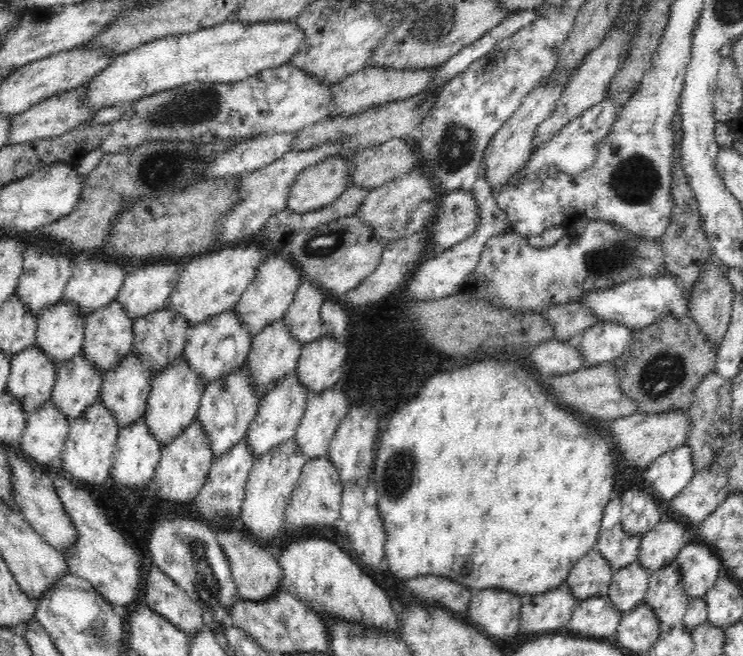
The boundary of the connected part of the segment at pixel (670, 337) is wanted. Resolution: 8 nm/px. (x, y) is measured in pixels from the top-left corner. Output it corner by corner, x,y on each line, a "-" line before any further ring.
684,314
634,330
629,347
612,363
622,392
632,399
638,413
658,414
672,408
687,412
696,387
715,371
717,348
705,338
698,323

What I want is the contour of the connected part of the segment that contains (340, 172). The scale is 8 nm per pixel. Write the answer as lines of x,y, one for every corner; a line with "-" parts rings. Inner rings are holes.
336,155
306,168
292,185
287,208
305,213
332,204
350,186
351,170
351,159

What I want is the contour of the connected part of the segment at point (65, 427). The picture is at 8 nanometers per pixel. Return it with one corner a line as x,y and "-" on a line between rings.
50,399
27,414
27,425
17,444
18,450
27,460
47,468
52,460
61,456
70,425
71,421

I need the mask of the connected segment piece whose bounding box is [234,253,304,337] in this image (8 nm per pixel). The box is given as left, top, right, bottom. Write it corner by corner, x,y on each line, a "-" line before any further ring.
283,253
268,257
264,264
259,266
254,280
246,287
241,299
234,307
237,317
250,336
256,336
262,328
266,328
274,320
283,318
302,279
304,279
302,272

